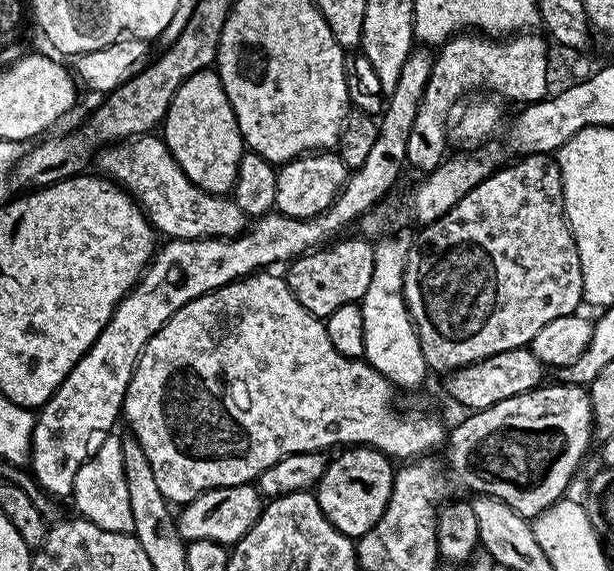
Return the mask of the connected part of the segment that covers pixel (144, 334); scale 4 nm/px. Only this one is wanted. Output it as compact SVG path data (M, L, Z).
M415 49L407 57L407 61L403 61L399 81L395 81L395 89L388 96L387 106L377 119L377 140L372 149L367 152L367 161L363 161L361 167L348 172L337 198L333 200L331 206L323 209L323 213L313 215L309 219L296 219L290 215L270 213L260 216L254 222L257 223L254 227L252 224L243 234L237 235L234 239L170 239L164 244L166 247L162 251L160 248L154 254L149 266L142 273L140 281L126 293L124 299L119 301L119 305L113 310L113 316L107 321L97 340L89 346L89 352L77 362L71 369L71 373L67 373L59 389L47 400L44 407L36 412L33 424L33 448L29 454L28 466L31 468L33 478L42 489L54 497L72 496L75 477L85 460L89 458L95 440L112 432L113 422L122 418L125 394L147 341L151 341L151 337L155 337L155 333L159 333L159 329L163 329L165 322L175 313L179 313L183 305L212 291L218 291L220 287L234 283L236 279L244 279L258 269L272 268L269 267L272 263L285 265L301 255L308 255L310 251L318 250L329 240L340 236L344 232L341 231L344 227L349 227L352 223L354 226L368 211L372 211L384 200L381 198L400 181L401 170L406 170L407 137L411 137L411 125L415 125L415 113L419 113L419 101L423 101L423 89L431 77L433 60L432 54L428 55L421 49Z

